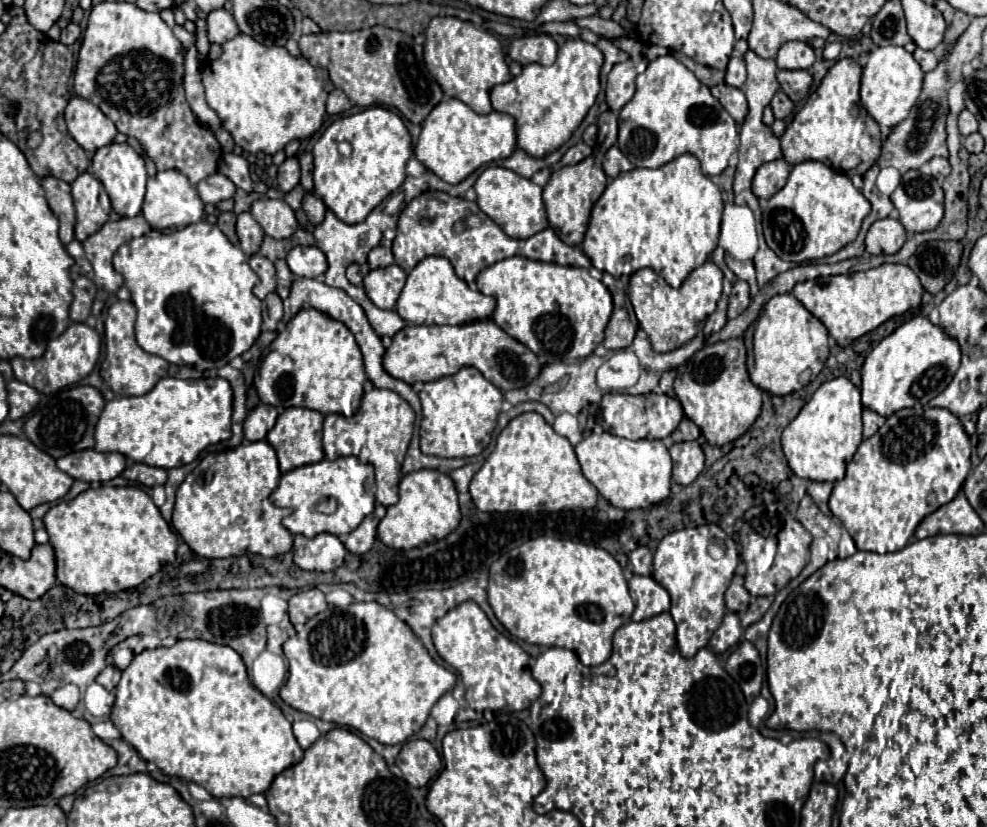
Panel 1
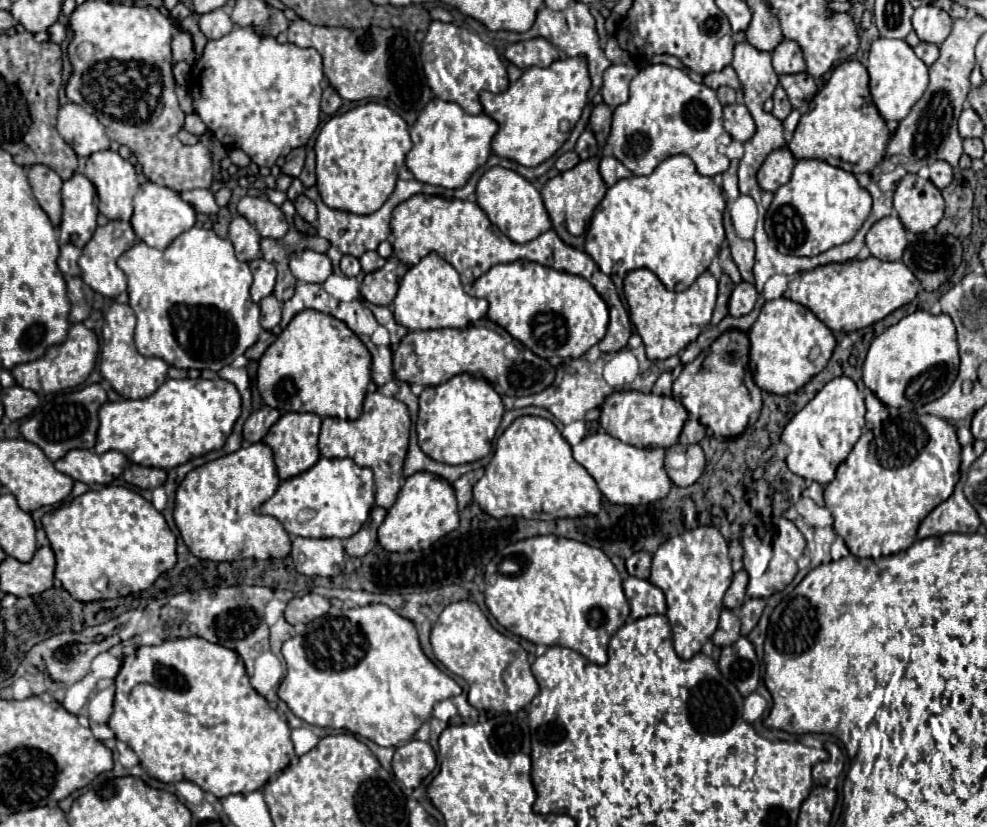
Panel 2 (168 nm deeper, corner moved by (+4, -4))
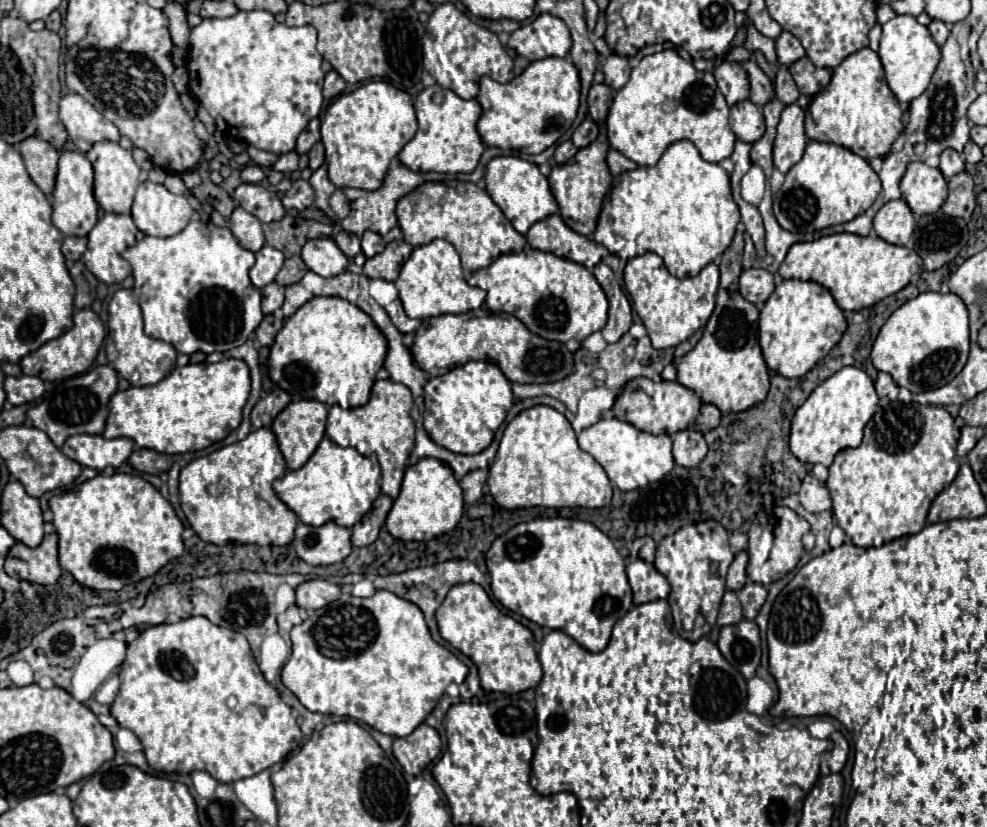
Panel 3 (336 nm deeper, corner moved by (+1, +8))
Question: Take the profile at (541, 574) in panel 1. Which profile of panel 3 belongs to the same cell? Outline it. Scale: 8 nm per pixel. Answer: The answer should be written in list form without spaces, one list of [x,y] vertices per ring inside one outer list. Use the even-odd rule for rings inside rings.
[[[534,519],[512,527],[508,533],[494,539],[486,553],[490,587],[494,597],[510,611],[548,629],[568,633],[588,651],[602,651],[612,635],[618,617],[624,617],[632,603],[632,589],[626,577],[626,563],[614,543],[592,523],[578,519]]]

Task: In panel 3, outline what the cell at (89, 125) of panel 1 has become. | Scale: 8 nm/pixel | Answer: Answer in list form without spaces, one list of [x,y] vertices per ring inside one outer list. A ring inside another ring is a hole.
[[[68,93],[60,99],[60,121],[64,123],[68,137],[82,153],[86,153],[98,141],[120,141],[118,127],[104,119],[104,115],[100,115],[76,93]]]

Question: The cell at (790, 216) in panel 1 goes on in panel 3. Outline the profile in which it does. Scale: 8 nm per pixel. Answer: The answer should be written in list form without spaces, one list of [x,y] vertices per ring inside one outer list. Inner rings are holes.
[[[810,141],[804,157],[786,173],[784,185],[774,195],[774,215],[788,231],[814,233],[852,221],[876,201],[880,189],[880,177],[866,159],[834,143]]]

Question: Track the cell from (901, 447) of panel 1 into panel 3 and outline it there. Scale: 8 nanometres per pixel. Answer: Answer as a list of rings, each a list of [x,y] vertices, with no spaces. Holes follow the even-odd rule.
[[[894,401],[888,407],[882,407],[866,425],[862,445],[856,449],[842,449],[834,463],[828,467],[830,475],[826,479],[826,487],[832,495],[834,519],[842,527],[842,531],[852,539],[858,547],[880,547],[884,543],[914,535],[926,525],[926,515],[934,497],[946,489],[956,473],[956,443],[960,439],[960,429],[954,425],[950,413],[936,405],[920,405],[920,403],[900,403]]]

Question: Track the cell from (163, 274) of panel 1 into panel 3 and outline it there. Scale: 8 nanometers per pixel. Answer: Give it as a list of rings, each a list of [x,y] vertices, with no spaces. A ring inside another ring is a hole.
[[[194,217],[180,233],[172,237],[144,237],[134,247],[126,249],[122,257],[132,265],[134,295],[144,313],[146,335],[174,345],[178,353],[226,353],[246,343],[264,317],[260,311],[260,289],[252,287],[248,277],[248,271],[254,265],[254,253],[244,251],[228,227],[216,227],[210,221],[204,223]]]

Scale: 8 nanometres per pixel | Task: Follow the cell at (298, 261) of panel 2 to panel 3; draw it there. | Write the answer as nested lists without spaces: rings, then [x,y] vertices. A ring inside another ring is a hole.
[[[312,239],[302,249],[306,267],[322,277],[336,277],[346,271],[350,259],[336,247],[332,239]]]

